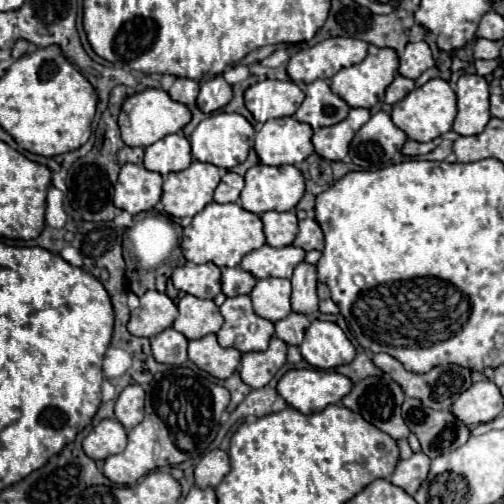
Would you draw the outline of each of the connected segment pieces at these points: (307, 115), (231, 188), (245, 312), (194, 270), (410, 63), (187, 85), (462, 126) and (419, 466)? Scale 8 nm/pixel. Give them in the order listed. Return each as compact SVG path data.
M317 79L309 85L305 93L305 101L299 105L293 115L297 121L309 123L313 129L341 123L347 117L349 105L337 97L323 79Z
M227 171L221 179L221 183L217 185L213 199L217 203L235 203L239 199L241 189L243 189L243 177L233 171Z
M249 295L227 297L221 305L221 315L225 319L217 333L221 347L235 347L241 353L267 349L275 329L271 321L255 315Z
M187 263L177 267L171 275L171 281L175 289L201 299L213 299L217 293L221 293L221 269L215 263Z
M419 41L419 43L407 43L405 47L405 53L401 57L401 65L399 65L399 73L403 77L409 77L409 79L417 79L423 71L431 69L435 65L433 61L433 55L431 55L431 49L425 41Z
M177 79L169 89L171 99L183 105L193 105L197 99L197 93L199 93L199 81L193 81L193 79Z
M463 73L457 81L457 117L453 131L459 135L477 135L491 119L489 85L481 75Z
M413 453L409 459L399 459L391 475L391 483L403 487L409 495L415 495L423 479L427 479L431 459L425 453Z

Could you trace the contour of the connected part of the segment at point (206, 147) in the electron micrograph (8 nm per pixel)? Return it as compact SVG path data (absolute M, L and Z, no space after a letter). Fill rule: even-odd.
M213 113L211 117L203 119L191 133L193 157L203 163L213 163L221 169L233 169L247 159L249 139L253 137L253 133L253 125L239 113Z

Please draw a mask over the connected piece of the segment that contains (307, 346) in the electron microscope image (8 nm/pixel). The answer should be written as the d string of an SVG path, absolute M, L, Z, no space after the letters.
M315 319L305 331L299 351L307 363L317 369L335 369L355 357L355 347L337 323Z

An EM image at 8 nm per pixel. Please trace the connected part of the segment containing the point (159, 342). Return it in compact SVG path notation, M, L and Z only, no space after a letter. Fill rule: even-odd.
M165 329L159 335L151 339L151 349L153 357L159 363L169 363L169 365L181 365L187 361L187 337L181 335L175 329Z

